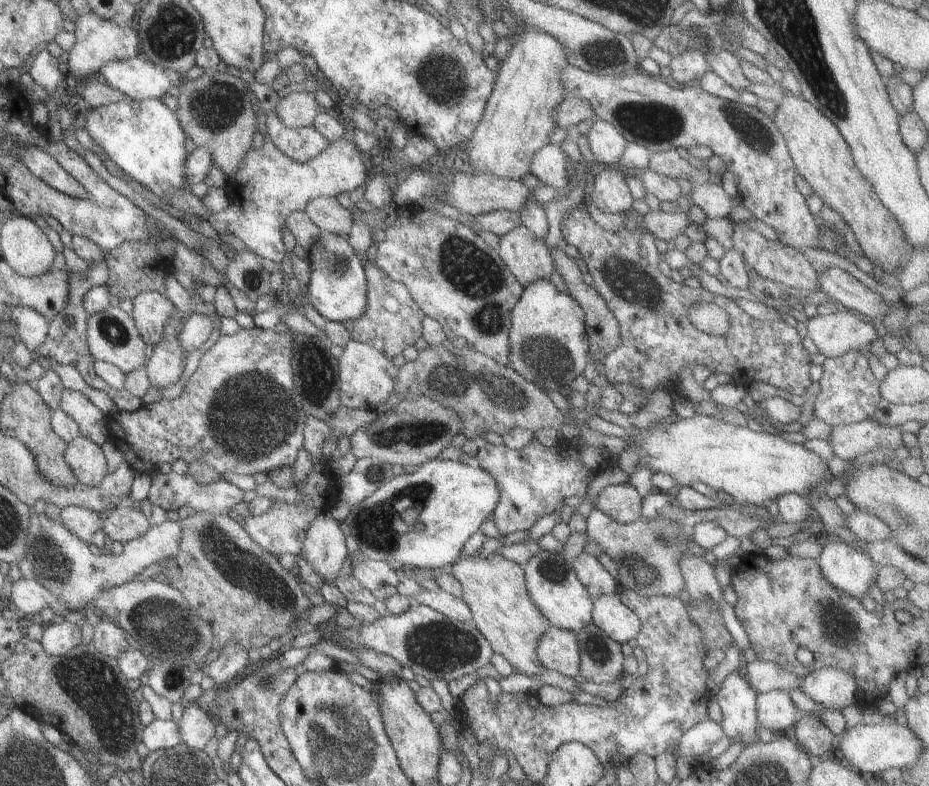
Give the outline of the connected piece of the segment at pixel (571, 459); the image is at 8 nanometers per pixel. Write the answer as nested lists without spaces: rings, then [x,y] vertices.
[[[536,439],[519,450],[486,443],[475,452],[475,460],[475,465],[491,474],[497,484],[499,498],[491,516],[499,535],[529,531],[540,518],[564,507],[565,498],[583,498],[589,484],[586,480],[595,476],[580,461],[579,450],[569,448],[567,454],[561,453],[557,446],[543,446]]]

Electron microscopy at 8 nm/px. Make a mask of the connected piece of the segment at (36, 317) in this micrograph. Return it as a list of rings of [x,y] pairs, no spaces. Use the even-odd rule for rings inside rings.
[[[5,305],[5,308],[9,310],[11,324],[13,324],[20,342],[25,344],[29,353],[33,350],[37,351],[48,332],[49,321],[45,320],[39,312],[23,306]]]

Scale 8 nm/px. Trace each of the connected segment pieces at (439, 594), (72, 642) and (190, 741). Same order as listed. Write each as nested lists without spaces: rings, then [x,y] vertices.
[[[421,589],[416,594],[410,596],[410,600],[411,602],[427,606],[431,610],[443,614],[446,618],[460,622],[470,622],[471,612],[463,604],[463,600],[447,592]]]
[[[62,621],[57,624],[49,624],[43,628],[43,634],[39,638],[39,644],[45,654],[49,656],[61,656],[71,648],[81,643],[80,628],[77,624]]]
[[[195,702],[186,704],[181,718],[176,722],[180,742],[187,744],[192,750],[202,750],[214,736],[215,721],[211,712],[203,706],[200,707]]]

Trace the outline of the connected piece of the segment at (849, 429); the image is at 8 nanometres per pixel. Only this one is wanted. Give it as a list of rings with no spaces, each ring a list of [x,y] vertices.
[[[870,417],[845,426],[835,426],[826,439],[833,455],[843,461],[851,460],[873,448],[885,448],[889,452],[902,445],[901,428],[877,424]]]

